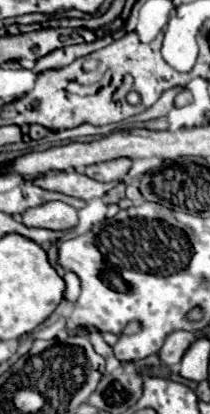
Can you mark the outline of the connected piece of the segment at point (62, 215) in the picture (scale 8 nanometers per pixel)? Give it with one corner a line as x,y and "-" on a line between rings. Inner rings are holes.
51,201
33,209
27,209
23,215
23,223
27,227
43,227
43,229
55,229
65,231
73,229
77,225
77,209
63,201

